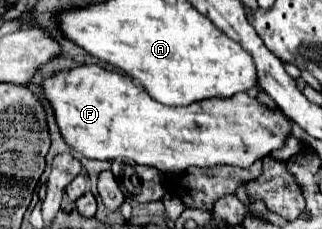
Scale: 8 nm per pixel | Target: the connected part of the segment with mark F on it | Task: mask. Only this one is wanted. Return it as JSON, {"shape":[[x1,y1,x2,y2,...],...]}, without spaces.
{"shape":[[97,64,59,72,45,80,41,88,55,110,65,142,95,160,123,156,161,172,181,172,189,166,211,168,219,164,249,168,255,160,283,148,291,136,291,120,279,108,269,110,245,92,231,100,203,100,203,106,199,102,171,108,155,102,129,76,103,70]]}

